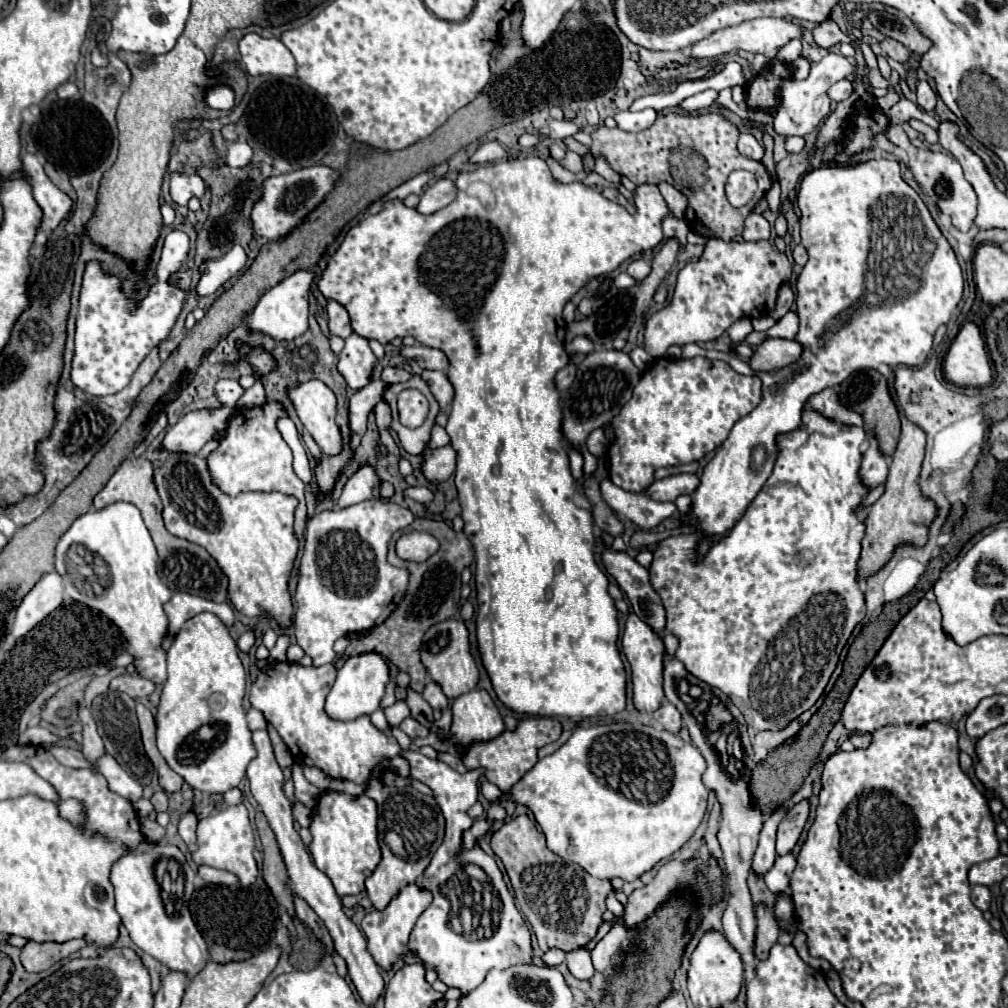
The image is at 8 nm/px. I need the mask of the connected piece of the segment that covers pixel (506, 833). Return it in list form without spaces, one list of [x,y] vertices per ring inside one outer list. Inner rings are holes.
[[[518,815],[492,831],[490,847],[504,863],[514,897],[518,893],[520,909],[532,925],[542,951],[554,947],[562,951],[576,951],[596,935],[606,911],[606,897],[612,891],[610,881],[588,875],[576,863],[564,863],[562,857],[546,847],[544,833],[536,829],[528,815]]]

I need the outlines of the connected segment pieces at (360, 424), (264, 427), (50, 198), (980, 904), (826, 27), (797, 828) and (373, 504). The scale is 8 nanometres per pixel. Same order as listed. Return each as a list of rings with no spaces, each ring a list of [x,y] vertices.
[[[374,379],[370,385],[364,389],[356,391],[350,397],[350,407],[348,407],[348,417],[350,417],[350,429],[352,429],[352,449],[360,445],[362,435],[366,433],[366,419],[368,413],[374,409],[378,401],[382,401],[382,393],[386,389],[386,383],[380,379]]]
[[[266,401],[258,407],[238,407],[228,419],[224,437],[218,447],[208,455],[206,465],[212,483],[226,495],[236,495],[242,491],[280,491],[284,495],[294,495],[298,499],[294,529],[298,539],[302,539],[302,531],[306,525],[306,499],[304,499],[304,483],[296,477],[292,469],[292,449],[282,439],[276,421],[286,417],[286,409],[278,401]]]
[[[26,153],[24,155],[24,171],[28,173],[28,179],[32,183],[32,193],[38,201],[38,205],[44,211],[40,229],[36,233],[36,245],[44,245],[46,243],[46,233],[50,229],[56,229],[60,221],[64,221],[70,215],[72,209],[72,201],[66,193],[62,193],[44,173],[42,163],[38,161],[36,155]]]
[[[974,885],[972,887],[972,903],[980,911],[986,911],[990,907],[990,889],[988,887],[982,887],[982,885]]]
[[[832,19],[820,23],[820,25],[812,31],[812,35],[814,35],[816,45],[818,45],[818,47],[824,47],[824,49],[834,47],[836,43],[846,43],[846,41],[850,43],[850,41],[856,41],[852,35],[844,35]]]
[[[804,799],[802,803],[794,805],[786,817],[780,821],[778,831],[776,831],[776,855],[786,855],[792,851],[792,847],[796,845],[802,827],[808,819],[808,799]]]
[[[368,499],[346,509],[322,511],[308,521],[304,555],[300,561],[300,579],[294,595],[296,601],[294,633],[298,645],[304,649],[306,655],[312,657],[314,667],[332,663],[336,659],[332,645],[338,637],[380,625],[392,613],[392,609],[396,609],[396,605],[402,601],[408,587],[408,571],[392,567],[386,561],[386,553],[392,533],[408,527],[412,521],[414,517],[406,507],[400,507],[386,499]]]

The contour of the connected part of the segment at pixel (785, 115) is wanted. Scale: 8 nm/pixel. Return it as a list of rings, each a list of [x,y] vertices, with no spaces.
[[[828,53],[820,63],[812,67],[808,79],[790,81],[790,83],[784,81],[780,89],[780,109],[778,109],[778,115],[774,117],[774,129],[780,135],[806,135],[814,131],[824,119],[824,115],[830,113],[830,101],[826,95],[828,87],[840,79],[846,79],[852,73],[854,73],[854,65],[850,59],[846,59],[844,55]]]

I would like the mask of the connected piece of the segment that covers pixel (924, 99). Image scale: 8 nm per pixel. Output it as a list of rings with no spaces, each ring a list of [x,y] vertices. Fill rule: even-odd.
[[[920,81],[916,95],[918,95],[918,107],[930,113],[936,105],[936,93],[932,91],[932,87],[926,81]]]

